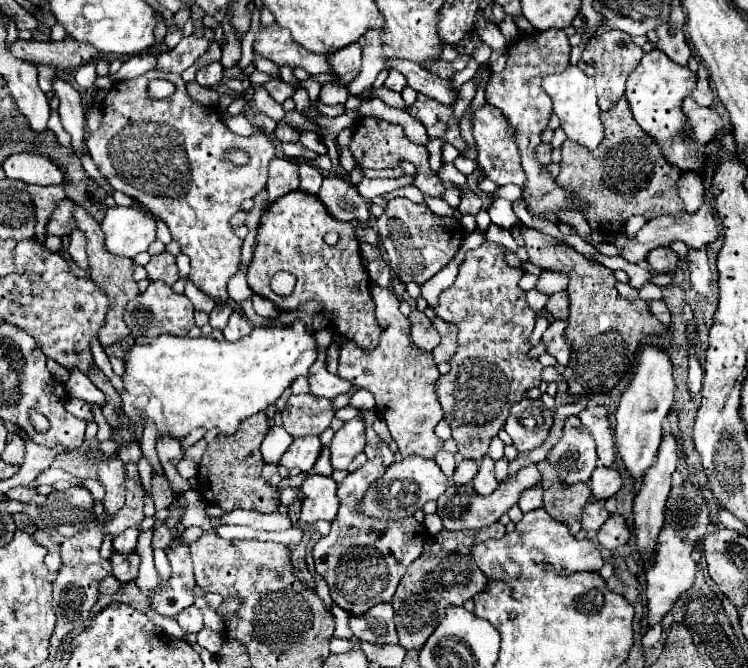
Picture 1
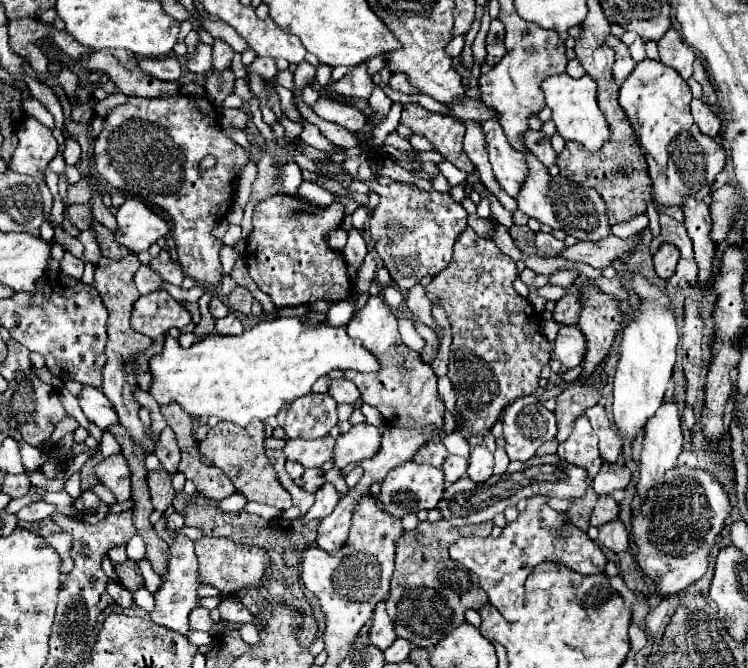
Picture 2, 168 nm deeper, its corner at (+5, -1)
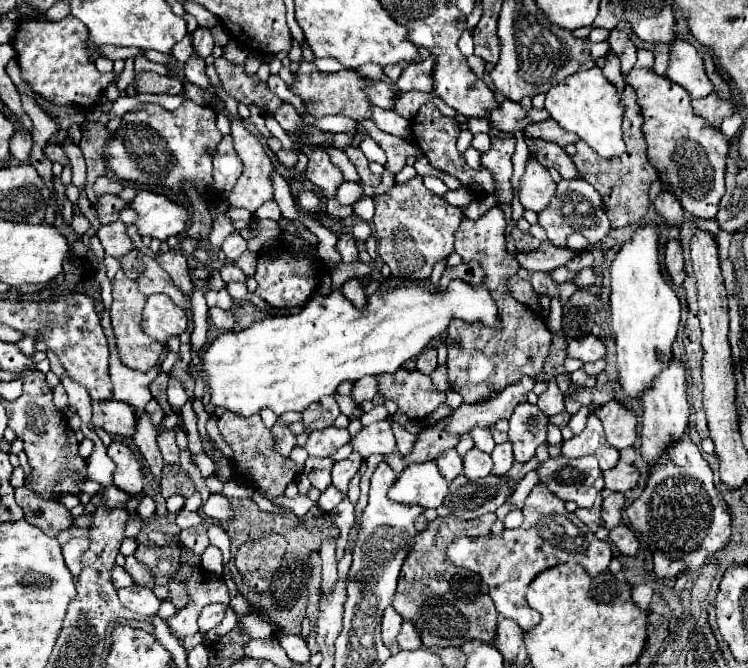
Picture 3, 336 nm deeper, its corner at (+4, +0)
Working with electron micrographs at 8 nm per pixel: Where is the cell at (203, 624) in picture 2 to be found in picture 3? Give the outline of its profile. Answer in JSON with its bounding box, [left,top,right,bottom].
[198,605,226,633]

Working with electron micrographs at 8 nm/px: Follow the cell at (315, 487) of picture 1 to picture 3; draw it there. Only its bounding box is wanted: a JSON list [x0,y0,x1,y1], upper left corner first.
[318,485,342,513]

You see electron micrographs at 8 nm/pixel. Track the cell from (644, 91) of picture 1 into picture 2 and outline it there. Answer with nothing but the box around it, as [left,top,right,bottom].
[619,60,725,206]

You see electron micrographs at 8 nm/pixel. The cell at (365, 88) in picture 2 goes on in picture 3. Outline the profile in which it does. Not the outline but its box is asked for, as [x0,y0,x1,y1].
[364,79,398,109]

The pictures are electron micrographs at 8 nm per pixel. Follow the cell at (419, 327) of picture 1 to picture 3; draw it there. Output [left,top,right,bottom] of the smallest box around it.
[416,347,438,375]

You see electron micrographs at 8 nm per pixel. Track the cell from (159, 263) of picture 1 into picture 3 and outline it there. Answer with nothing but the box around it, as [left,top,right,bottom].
[156,249,194,293]

